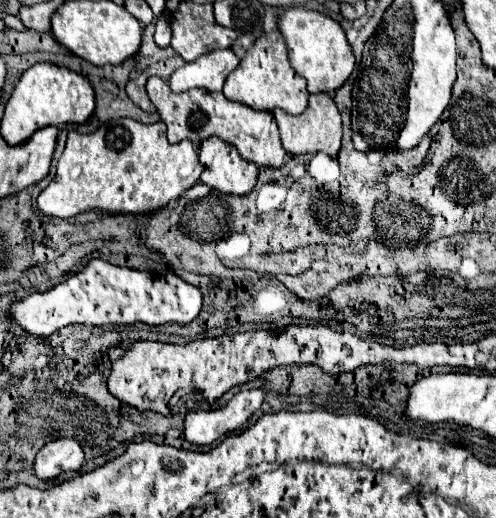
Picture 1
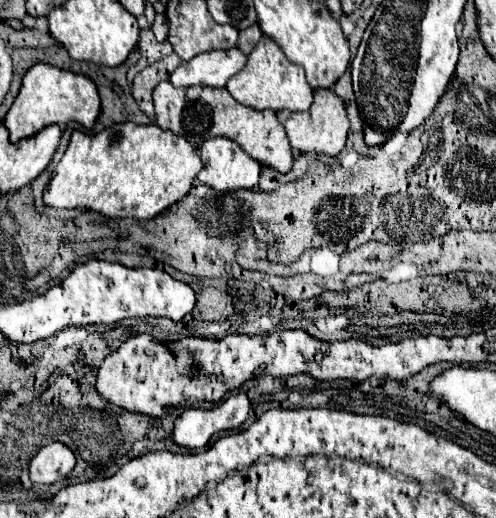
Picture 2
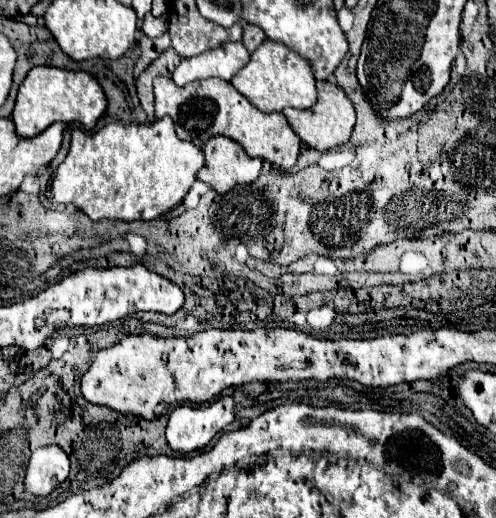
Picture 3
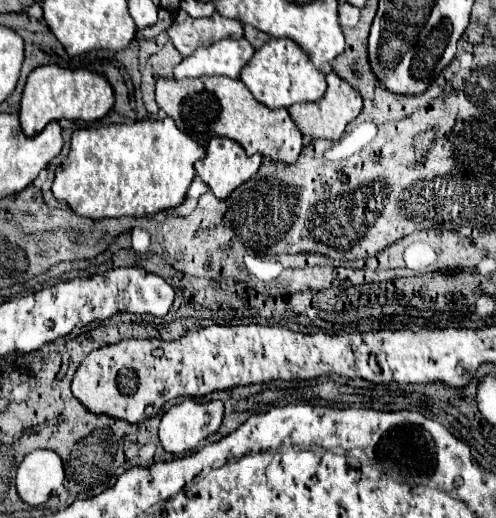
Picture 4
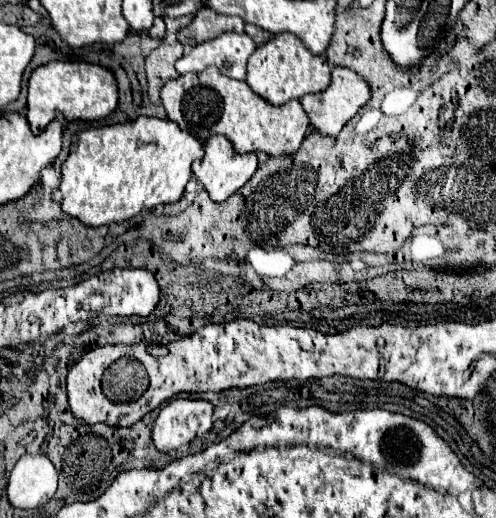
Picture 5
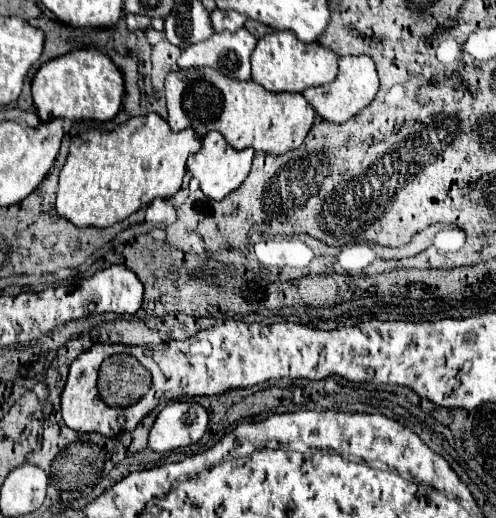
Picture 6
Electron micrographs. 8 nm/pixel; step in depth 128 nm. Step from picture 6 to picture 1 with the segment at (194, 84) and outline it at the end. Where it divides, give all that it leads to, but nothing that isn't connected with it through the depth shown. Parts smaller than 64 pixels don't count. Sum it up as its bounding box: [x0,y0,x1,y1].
[146,76,286,168]

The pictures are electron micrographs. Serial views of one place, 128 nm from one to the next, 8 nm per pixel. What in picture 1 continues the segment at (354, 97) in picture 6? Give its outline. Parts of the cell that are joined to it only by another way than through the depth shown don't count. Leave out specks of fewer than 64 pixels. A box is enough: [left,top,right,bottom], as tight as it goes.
[272,94,342,156]

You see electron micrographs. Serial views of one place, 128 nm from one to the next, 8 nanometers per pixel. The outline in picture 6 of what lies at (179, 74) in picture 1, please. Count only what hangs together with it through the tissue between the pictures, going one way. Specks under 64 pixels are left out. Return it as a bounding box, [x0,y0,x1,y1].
[178,28,256,80]

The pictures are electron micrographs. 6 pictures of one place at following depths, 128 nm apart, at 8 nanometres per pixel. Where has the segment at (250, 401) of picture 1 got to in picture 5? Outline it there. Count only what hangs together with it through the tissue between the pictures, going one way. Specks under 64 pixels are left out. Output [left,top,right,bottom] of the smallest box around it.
[152,398,214,452]

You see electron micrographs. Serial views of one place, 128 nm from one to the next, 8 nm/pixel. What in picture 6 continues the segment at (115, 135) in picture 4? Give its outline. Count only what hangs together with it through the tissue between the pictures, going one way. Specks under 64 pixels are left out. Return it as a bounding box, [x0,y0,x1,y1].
[56,114,200,228]

